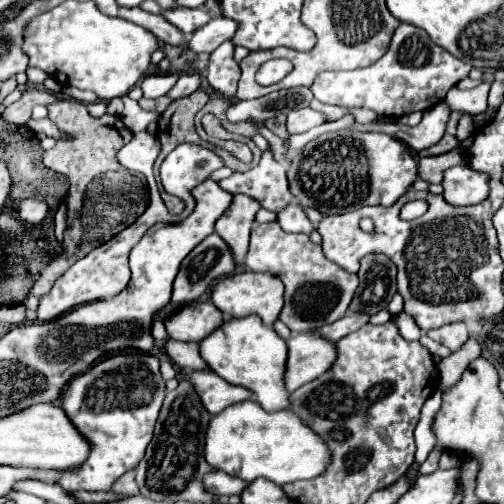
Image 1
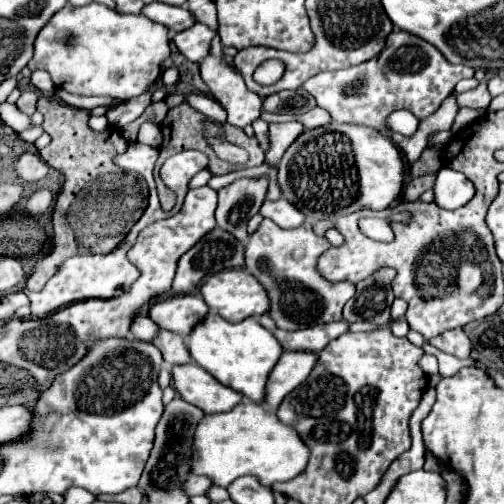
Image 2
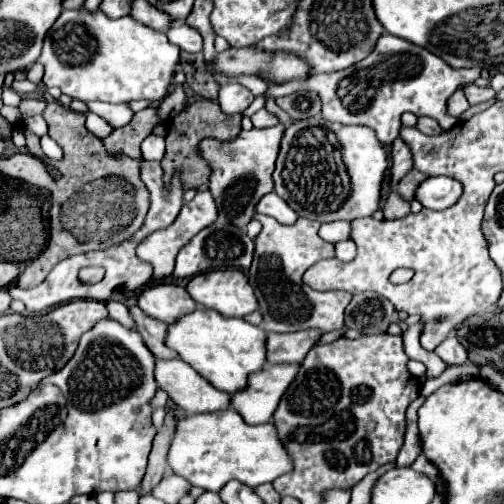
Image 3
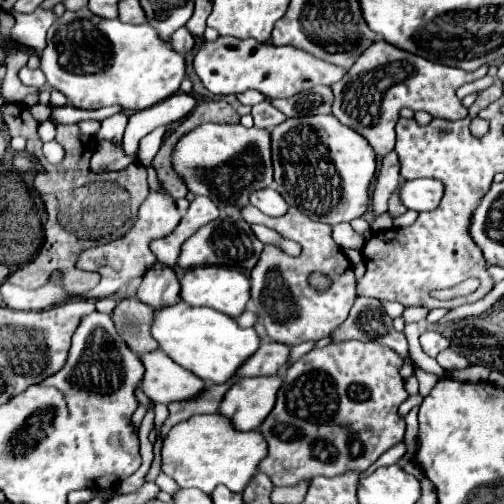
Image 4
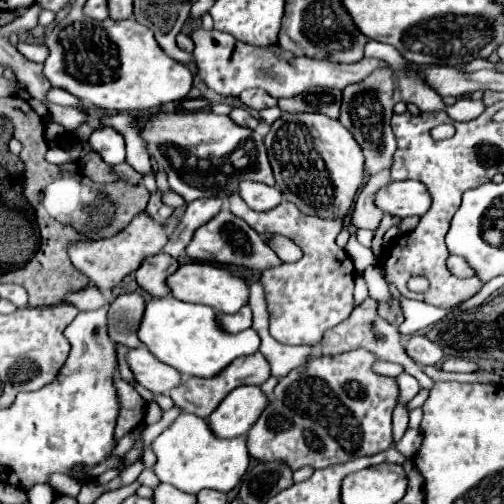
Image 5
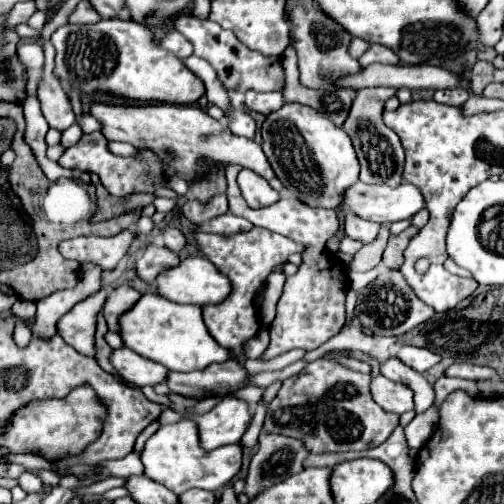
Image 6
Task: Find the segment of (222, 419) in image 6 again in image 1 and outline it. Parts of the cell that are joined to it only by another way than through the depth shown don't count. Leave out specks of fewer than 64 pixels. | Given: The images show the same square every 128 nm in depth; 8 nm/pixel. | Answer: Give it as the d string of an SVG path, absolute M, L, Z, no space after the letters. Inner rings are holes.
M316 332L292 334L286 344L288 364L284 386L288 388L288 392L294 392L302 384L308 384L320 374L324 374L336 358L336 346L318 336Z

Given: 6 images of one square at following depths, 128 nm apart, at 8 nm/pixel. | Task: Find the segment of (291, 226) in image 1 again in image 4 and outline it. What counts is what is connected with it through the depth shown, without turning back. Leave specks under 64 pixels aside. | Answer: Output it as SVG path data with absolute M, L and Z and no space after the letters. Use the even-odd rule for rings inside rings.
M262 188L260 192L252 192L250 204L268 216L282 216L288 208L286 202L280 198L280 194L272 188Z

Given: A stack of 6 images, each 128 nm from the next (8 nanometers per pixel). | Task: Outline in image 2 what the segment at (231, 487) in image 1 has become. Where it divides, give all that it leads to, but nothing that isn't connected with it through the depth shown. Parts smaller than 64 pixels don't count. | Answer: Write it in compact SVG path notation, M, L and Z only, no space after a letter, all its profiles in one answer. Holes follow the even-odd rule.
M190 476L184 482L184 494L188 496L196 496L196 494L204 494L208 488L212 486L212 482L208 478L200 478L200 476Z

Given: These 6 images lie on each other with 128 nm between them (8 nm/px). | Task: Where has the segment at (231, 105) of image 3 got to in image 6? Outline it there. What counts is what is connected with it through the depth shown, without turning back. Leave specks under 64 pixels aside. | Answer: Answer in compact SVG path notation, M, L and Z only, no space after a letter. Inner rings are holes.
M248 90L245 93L244 104L250 110L268 115L272 111L280 109L284 105L282 92L256 92Z

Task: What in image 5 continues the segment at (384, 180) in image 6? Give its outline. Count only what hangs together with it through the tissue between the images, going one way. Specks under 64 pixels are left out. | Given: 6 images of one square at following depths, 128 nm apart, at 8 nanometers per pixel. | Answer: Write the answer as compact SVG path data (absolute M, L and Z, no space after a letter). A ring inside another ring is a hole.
M368 40L364 46L364 56L378 58L378 60L384 60L390 64L388 70L378 70L378 72L370 74L366 80L362 80L360 84L346 86L342 92L340 124L344 128L348 128L350 134L354 136L354 140L360 144L364 158L366 158L366 166L364 166L366 176L374 176L376 172L392 168L392 160L394 160L394 152L396 152L396 138L390 128L390 118L392 118L392 106L396 102L406 102L406 104L414 102L424 112L444 110L444 112L448 112L448 116L452 120L458 120L458 122L474 120L476 116L480 116L486 110L482 100L466 100L466 102L456 102L454 106L444 106L442 98L436 94L436 90L426 86L418 78L418 74L410 68L410 64L390 44Z

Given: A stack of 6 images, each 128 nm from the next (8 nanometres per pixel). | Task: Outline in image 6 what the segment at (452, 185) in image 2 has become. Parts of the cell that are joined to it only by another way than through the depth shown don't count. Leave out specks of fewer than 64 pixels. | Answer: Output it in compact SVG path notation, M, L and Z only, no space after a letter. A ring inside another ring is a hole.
M356 182L352 188L348 188L340 208L336 208L340 214L348 216L350 212L354 216L360 216L364 220L372 220L376 224L392 224L398 220L406 220L412 218L418 210L424 208L424 198L420 194L418 188L414 188L412 184L400 184L398 188L390 188L390 186L372 186L372 184L364 184L364 182Z

